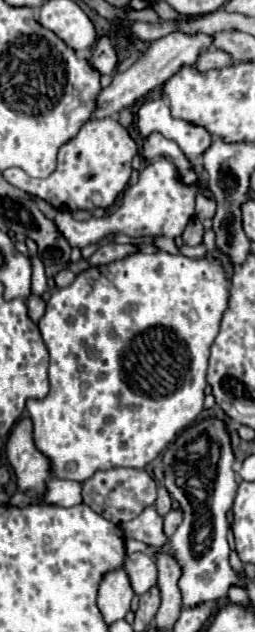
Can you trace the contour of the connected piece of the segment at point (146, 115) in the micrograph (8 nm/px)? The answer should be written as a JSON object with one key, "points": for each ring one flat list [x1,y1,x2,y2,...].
{"points":[[147,101,137,111,137,127,141,135,149,135,153,131,161,133,165,139,175,141,181,151,187,155,189,161,197,163,199,155,209,147,211,135,203,127,189,125,183,119,175,119,169,111,169,107,161,101]]}

